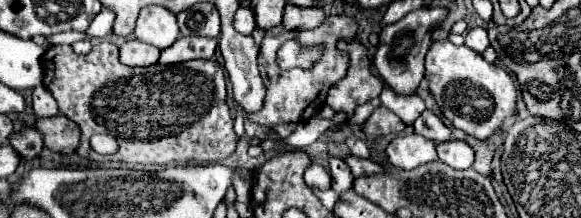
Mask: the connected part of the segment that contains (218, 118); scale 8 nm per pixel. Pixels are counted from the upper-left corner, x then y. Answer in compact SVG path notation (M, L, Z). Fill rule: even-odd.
M100 42L96 44L86 56L78 56L72 52L70 46L50 46L44 54L44 86L50 90L50 94L56 98L58 102L58 110L68 116L70 120L74 120L80 130L80 146L78 146L78 154L86 160L94 160L100 162L100 154L90 152L90 136L92 134L110 134L118 140L118 154L112 156L110 160L118 160L118 162L126 162L126 164L144 164L144 166L164 166L164 164L214 164L214 162L222 162L226 160L234 150L236 150L236 134L232 130L232 114L230 114L230 106L226 104L226 80L224 80L224 70L220 68L218 62L212 60L188 60L188 62L180 62L180 64L152 64L152 66L144 66L144 68L130 68L124 66L118 60L118 46L112 42Z

